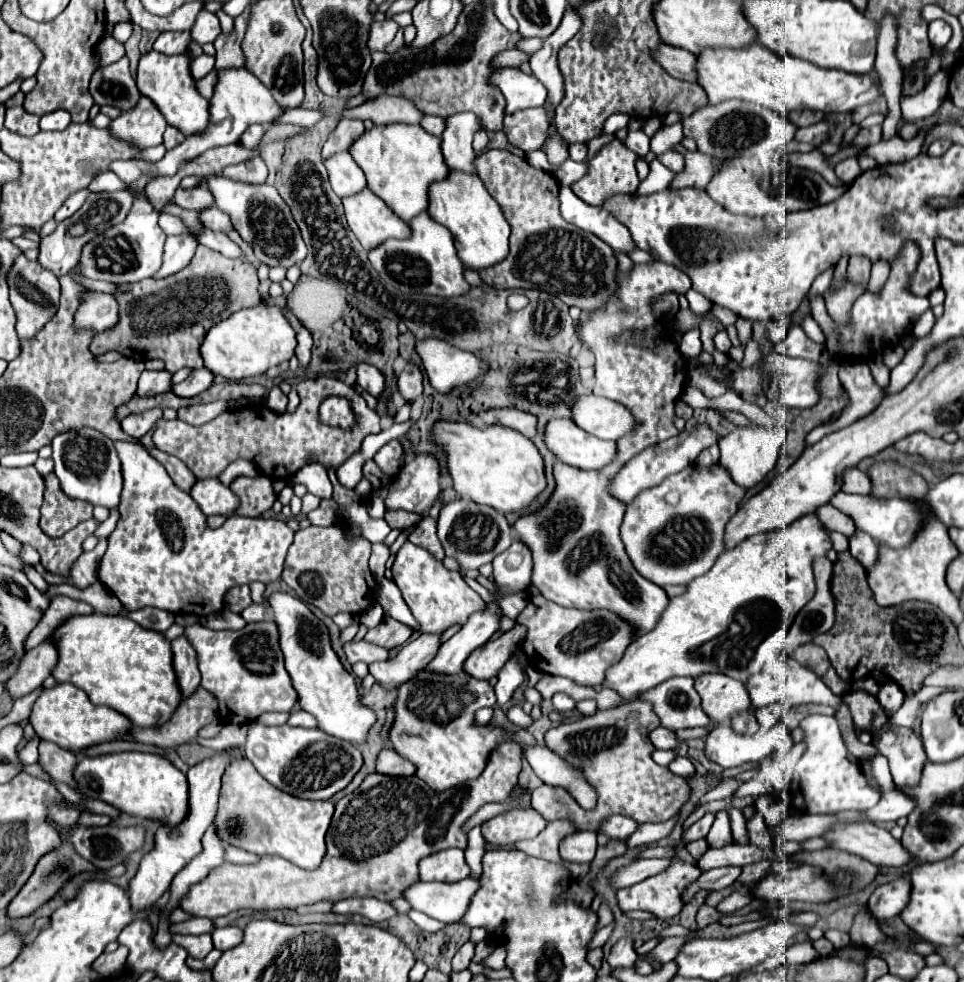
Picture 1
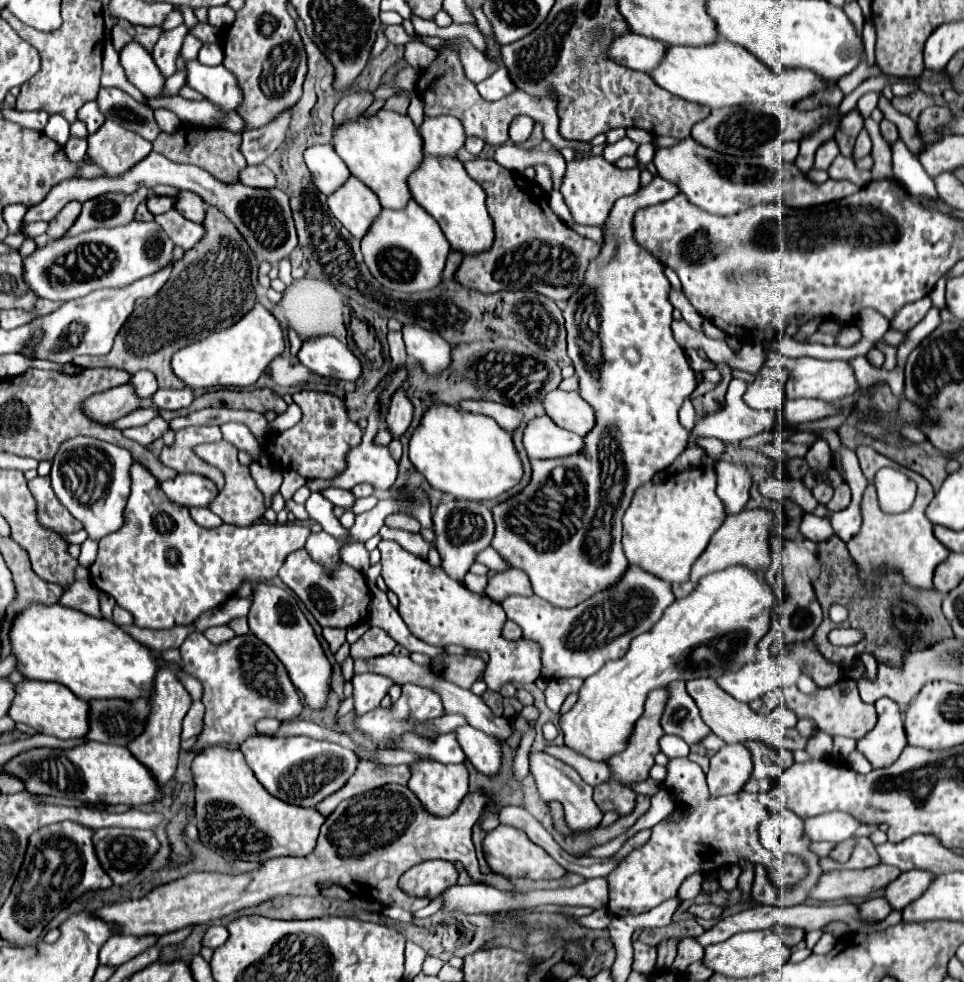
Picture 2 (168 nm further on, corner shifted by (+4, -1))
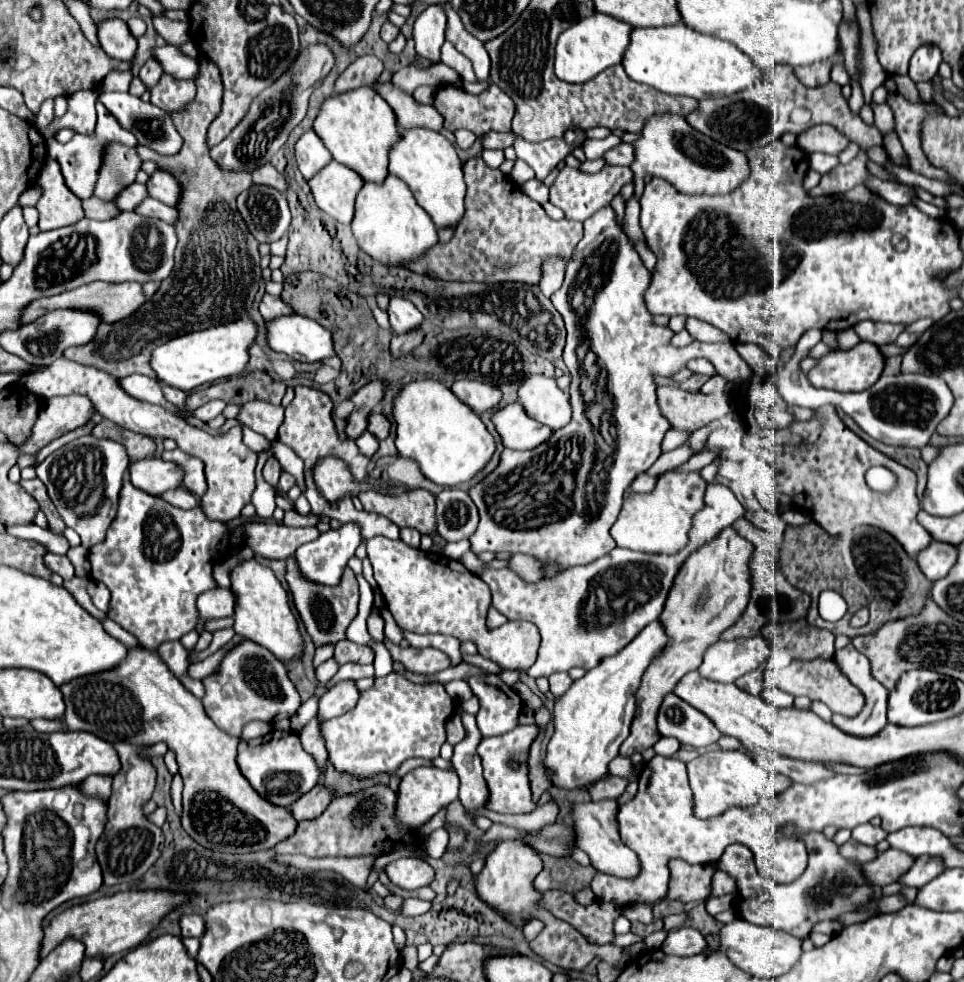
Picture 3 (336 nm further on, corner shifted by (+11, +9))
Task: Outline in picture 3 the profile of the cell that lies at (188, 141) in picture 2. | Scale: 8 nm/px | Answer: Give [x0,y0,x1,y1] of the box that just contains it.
[65,56,261,376]

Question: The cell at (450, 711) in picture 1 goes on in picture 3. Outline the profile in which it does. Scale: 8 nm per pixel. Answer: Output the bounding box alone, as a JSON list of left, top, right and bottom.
[397,768,459,830]

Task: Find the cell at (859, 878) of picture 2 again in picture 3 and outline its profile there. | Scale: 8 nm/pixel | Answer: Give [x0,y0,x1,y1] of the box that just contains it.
[863,848,915,888]

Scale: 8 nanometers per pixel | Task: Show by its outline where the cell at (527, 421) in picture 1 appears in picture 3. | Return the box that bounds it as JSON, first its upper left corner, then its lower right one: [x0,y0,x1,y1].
[451,380,501,414]

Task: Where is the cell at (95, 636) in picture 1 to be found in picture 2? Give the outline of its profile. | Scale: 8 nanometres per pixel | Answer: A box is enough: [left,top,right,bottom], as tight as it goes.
[12,604,158,702]

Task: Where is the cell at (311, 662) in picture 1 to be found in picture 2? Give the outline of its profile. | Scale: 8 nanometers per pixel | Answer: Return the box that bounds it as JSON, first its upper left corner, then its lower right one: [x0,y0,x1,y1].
[248,584,332,710]

